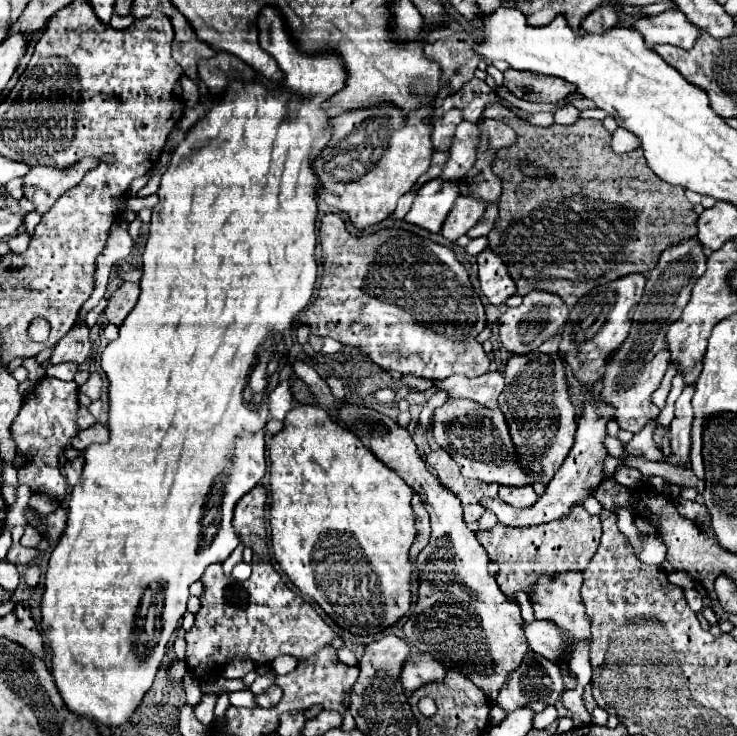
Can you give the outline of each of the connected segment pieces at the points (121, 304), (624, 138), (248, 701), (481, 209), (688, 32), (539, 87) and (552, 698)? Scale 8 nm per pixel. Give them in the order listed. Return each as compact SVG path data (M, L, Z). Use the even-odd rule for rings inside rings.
M124 282L110 298L106 306L108 322L120 326L124 318L130 314L130 310L136 306L136 300L140 296L140 286L136 282Z
M618 128L614 134L612 134L612 150L616 152L616 154L624 154L624 152L632 152L632 150L636 150L638 146L640 146L640 142L638 142L638 138L634 136L634 134L630 134L630 130L622 130L622 128Z
M242 690L229 694L230 704L238 707L256 707L255 695L250 690Z
M460 196L448 218L444 220L442 226L442 236L448 240L458 240L462 234L466 234L486 212L486 202L482 202L482 198L470 198L470 196Z
M666 10L655 16L638 18L634 28L644 36L648 46L672 44L684 50L690 50L702 32L680 10Z
M512 68L504 72L504 86L520 100L550 104L556 104L564 100L570 92L574 92L574 86L570 86L570 82L562 78L546 78L542 74L530 74Z
M528 652L526 658L522 660L522 666L518 666L518 670L514 670L514 674L510 674L510 678L506 680L506 686L502 686L496 702L508 712L526 704L532 710L542 712L548 704L554 704L562 696L562 692L564 692L564 678L560 666L550 662L548 658L542 658L540 654Z

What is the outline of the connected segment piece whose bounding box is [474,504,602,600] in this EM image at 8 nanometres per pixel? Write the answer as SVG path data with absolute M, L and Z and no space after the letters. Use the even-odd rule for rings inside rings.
M578 504L570 508L570 514L566 514L566 518L560 518L548 524L538 524L530 528L528 526L514 528L514 526L496 524L496 528L492 530L476 530L474 534L478 542L486 548L490 560L498 564L500 568L500 572L496 574L500 590L510 600L516 600L518 592L532 594L540 576L554 576L558 572L585 570L599 546L602 525L598 515L588 514ZM544 534L546 534L546 542L544 542Z

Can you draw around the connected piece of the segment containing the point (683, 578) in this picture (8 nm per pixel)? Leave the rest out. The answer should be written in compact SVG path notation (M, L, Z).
M684 571L673 572L668 575L668 580L680 588L694 588L694 580L690 578L690 575Z

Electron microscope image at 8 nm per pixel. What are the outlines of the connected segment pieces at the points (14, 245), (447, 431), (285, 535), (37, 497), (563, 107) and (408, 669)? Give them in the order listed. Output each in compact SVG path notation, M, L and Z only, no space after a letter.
M24 232L20 236L12 236L8 240L8 246L10 246L12 252L24 252L28 248L28 244L30 244L30 234L28 232Z
M450 398L434 410L434 442L438 442L458 462L460 472L466 478L510 486L532 484L538 478L536 474L524 470L520 462L516 462L518 456L504 414L500 410L484 408L472 400Z
M316 408L314 420L304 420L300 426L292 426L292 424L284 422L284 428L278 434L274 434L270 440L270 498L272 498L272 502L270 502L270 536L272 536L274 556L276 556L278 564L282 566L282 570L286 572L286 576L298 586L298 590L302 594L314 598L328 616L332 616L342 628L348 628L354 634L368 632L368 630L382 630L382 628L394 624L400 616L408 614L408 610L410 610L412 566L408 560L408 550L416 536L414 514L410 508L412 492L414 490L410 490L410 486L398 474L394 474L394 470L390 470L388 466L378 462L378 458L374 458L372 450L368 450L354 432L336 424L320 408Z
M32 494L30 506L32 506L34 510L38 510L40 514L50 514L50 512L54 512L60 504L58 504L56 500L52 500L50 496L46 496L46 494Z
M564 100L564 102L554 110L554 120L556 120L558 124L574 124L574 122L578 120L578 110Z
M424 652L410 654L402 668L402 684L406 690L418 690L418 686L426 686L426 682L442 682L442 678L446 678L444 666Z

